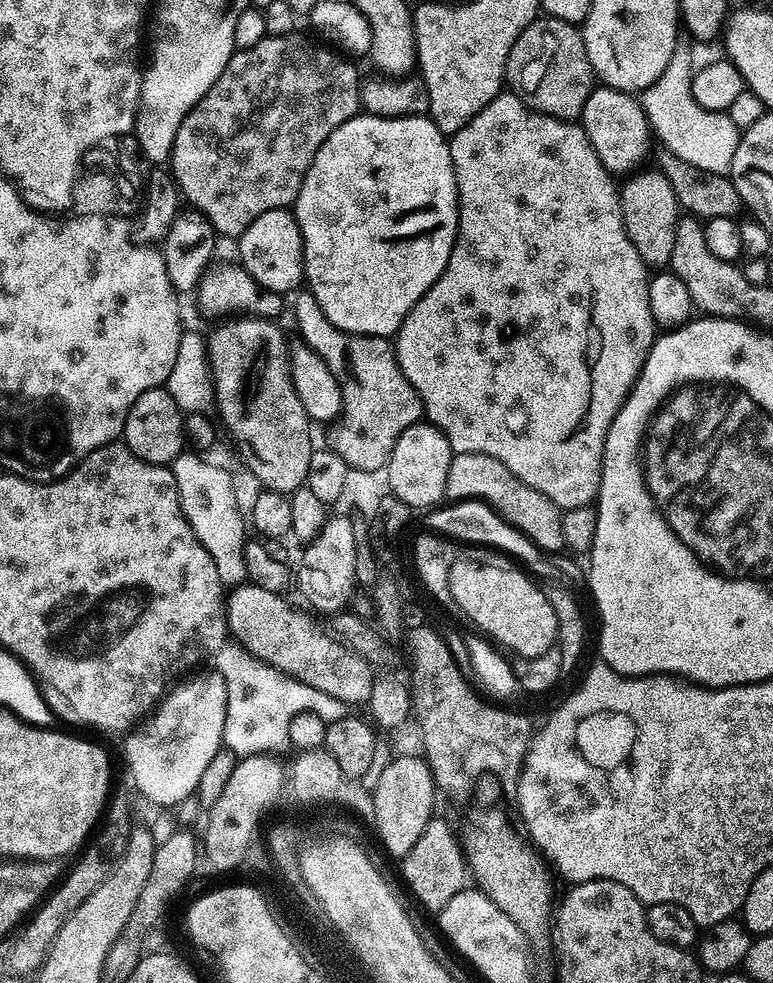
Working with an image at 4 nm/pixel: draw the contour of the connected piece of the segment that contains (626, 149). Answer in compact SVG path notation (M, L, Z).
M593 87L590 98L586 98L579 123L590 138L602 166L613 174L635 173L647 158L648 147L654 144L654 133L648 124L643 103L633 93L617 88Z

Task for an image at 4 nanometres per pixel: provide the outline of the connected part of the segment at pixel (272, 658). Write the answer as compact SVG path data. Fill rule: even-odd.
M245 582L233 587L226 596L228 631L235 643L252 656L278 671L286 672L298 682L314 686L349 706L367 705L371 698L374 668L359 652L353 652L331 631L323 632L307 611L299 612L284 601L279 592L262 590L262 586Z

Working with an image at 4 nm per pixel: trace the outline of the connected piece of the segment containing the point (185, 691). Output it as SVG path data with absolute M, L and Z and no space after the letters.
M209 670L206 674L200 674L192 678L187 677L183 679L175 690L171 689L162 699L160 704L158 704L155 710L144 720L140 722L126 737L126 744L124 746L124 752L126 754L126 762L132 776L132 780L137 788L137 790L152 804L160 807L156 808L172 808L168 806L174 806L186 799L189 800L193 797L195 790L200 782L200 777L203 775L206 767L217 750L223 747L223 728L225 724L225 708L227 706L227 686L222 678L221 674L215 670Z

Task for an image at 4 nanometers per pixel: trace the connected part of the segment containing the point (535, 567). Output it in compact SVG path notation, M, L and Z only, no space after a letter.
M478 500L455 501L444 504L427 513L427 526L431 531L438 533L457 543L466 542L468 544L478 544L480 546L490 546L502 550L524 562L529 573L535 577L550 578L546 580L563 581L564 577L570 580L585 579L585 571L573 561L573 557L566 554L556 554L551 556L549 553L543 553L536 544L530 542L519 530L510 526L497 512L493 511L488 504Z

